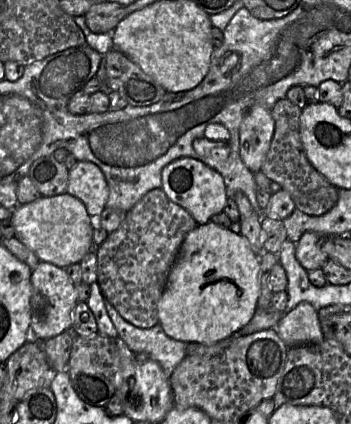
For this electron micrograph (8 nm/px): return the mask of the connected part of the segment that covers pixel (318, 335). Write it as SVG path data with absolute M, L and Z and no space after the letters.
M305 301L291 311L283 312L275 331L288 348L320 343L325 339L317 310Z

